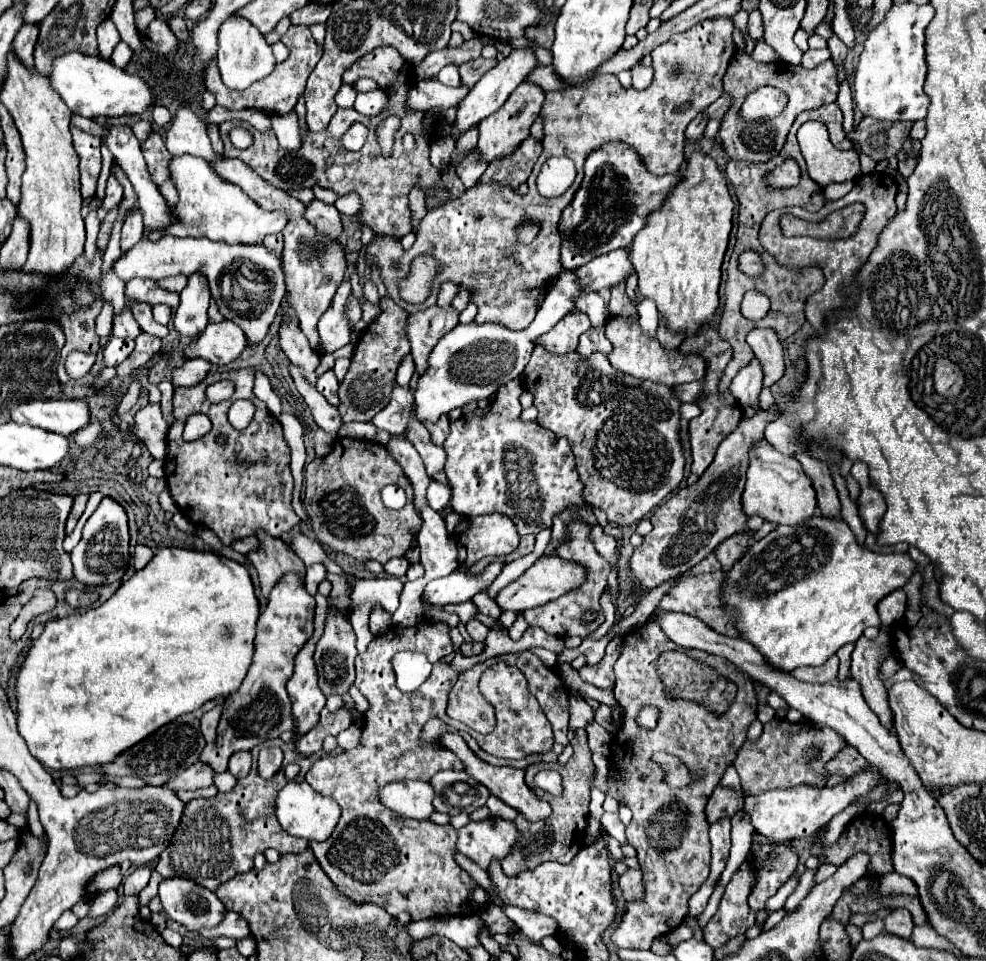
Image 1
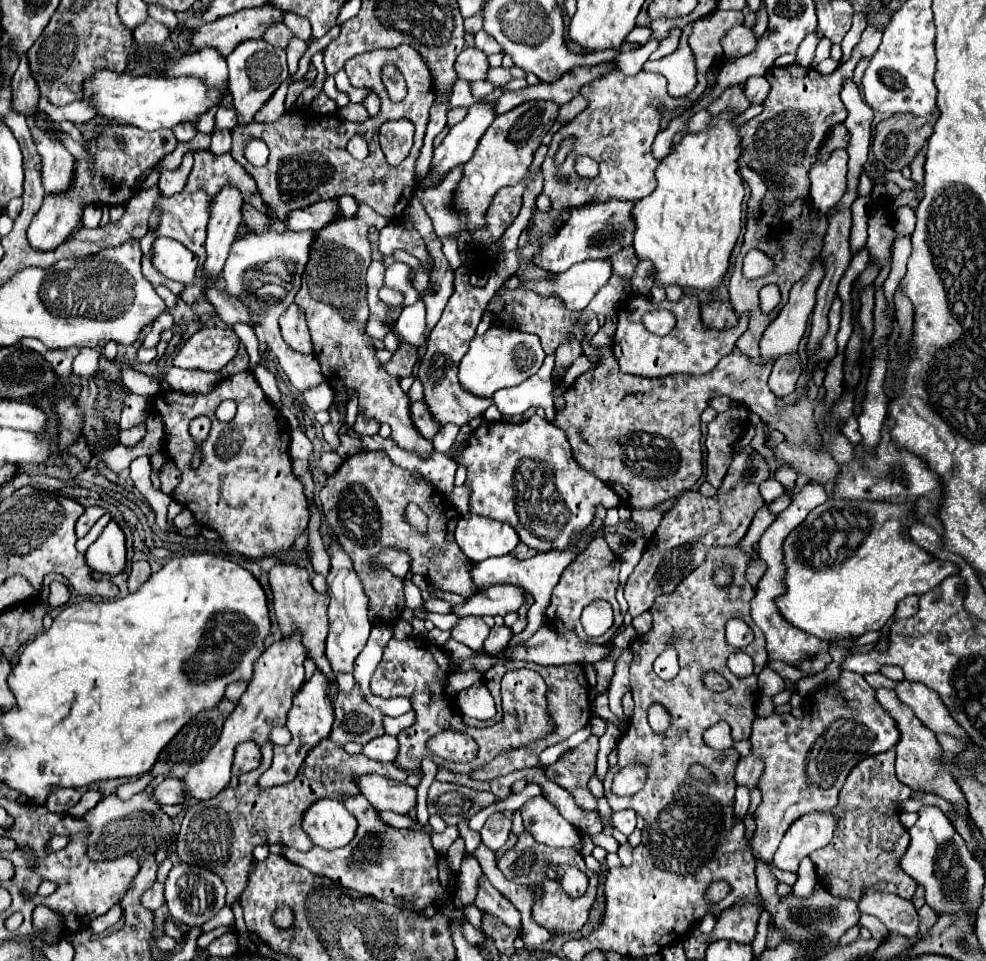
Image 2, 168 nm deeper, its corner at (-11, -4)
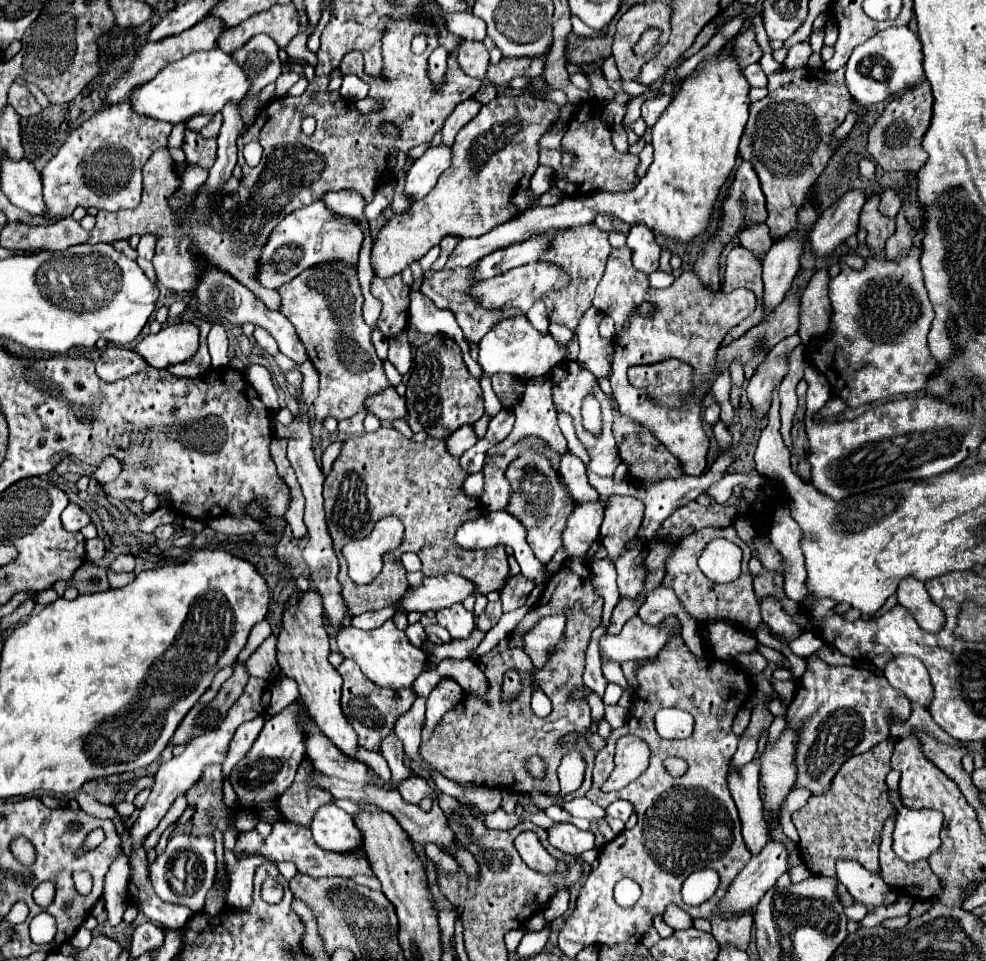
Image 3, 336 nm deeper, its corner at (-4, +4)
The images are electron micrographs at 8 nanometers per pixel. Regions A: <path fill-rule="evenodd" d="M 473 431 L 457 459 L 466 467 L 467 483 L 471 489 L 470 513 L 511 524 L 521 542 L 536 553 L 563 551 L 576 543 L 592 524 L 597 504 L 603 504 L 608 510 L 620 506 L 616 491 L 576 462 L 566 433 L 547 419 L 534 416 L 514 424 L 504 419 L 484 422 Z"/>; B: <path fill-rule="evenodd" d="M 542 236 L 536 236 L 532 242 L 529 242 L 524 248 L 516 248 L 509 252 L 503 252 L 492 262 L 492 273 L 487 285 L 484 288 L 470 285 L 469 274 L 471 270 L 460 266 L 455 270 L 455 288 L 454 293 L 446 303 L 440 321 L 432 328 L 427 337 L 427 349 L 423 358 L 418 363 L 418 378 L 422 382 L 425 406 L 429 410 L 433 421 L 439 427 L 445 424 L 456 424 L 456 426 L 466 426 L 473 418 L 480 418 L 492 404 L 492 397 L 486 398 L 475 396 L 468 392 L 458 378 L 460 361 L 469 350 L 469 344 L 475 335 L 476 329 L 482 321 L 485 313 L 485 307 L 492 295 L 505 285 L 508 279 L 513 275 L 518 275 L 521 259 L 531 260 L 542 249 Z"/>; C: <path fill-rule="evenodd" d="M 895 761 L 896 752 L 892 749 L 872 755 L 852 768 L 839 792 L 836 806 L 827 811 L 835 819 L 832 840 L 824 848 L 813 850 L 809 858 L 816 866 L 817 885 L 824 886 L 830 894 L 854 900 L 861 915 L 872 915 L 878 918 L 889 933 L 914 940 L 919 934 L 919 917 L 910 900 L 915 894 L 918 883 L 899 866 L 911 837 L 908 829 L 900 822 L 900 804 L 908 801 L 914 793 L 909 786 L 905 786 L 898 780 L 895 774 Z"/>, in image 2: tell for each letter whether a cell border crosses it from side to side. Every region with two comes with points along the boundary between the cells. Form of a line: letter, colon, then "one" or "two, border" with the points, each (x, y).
A: one
B: one
C: two, border (909, 901), (896, 893), (866, 886), (862, 890), (857, 903)

